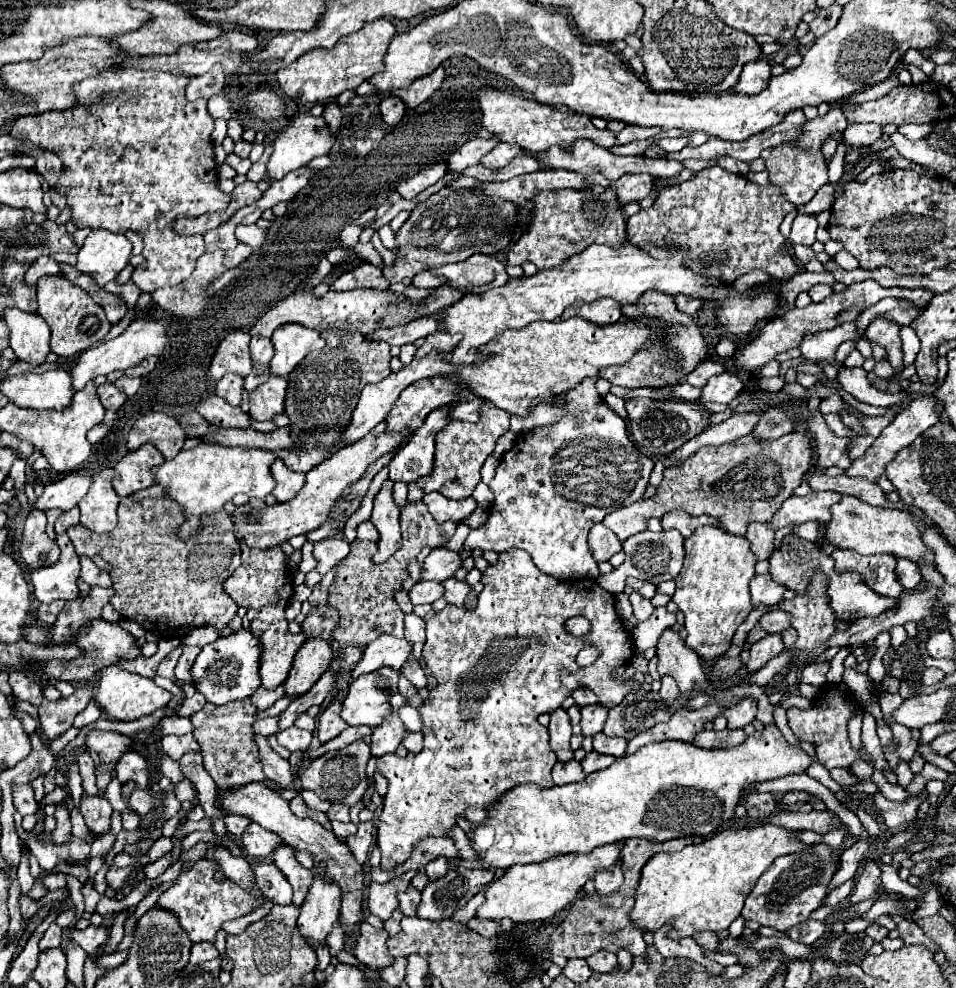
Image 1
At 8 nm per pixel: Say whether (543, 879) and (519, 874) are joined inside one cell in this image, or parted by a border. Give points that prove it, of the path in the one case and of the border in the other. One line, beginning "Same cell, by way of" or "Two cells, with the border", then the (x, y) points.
Same cell, by way of (526, 871)

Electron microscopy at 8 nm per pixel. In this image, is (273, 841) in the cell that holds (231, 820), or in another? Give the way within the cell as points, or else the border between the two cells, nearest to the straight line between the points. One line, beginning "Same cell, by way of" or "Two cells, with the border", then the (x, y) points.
Two cells, with the border (239, 840), (241, 836), (246, 832), (248, 825), (251, 825), (253, 822)

